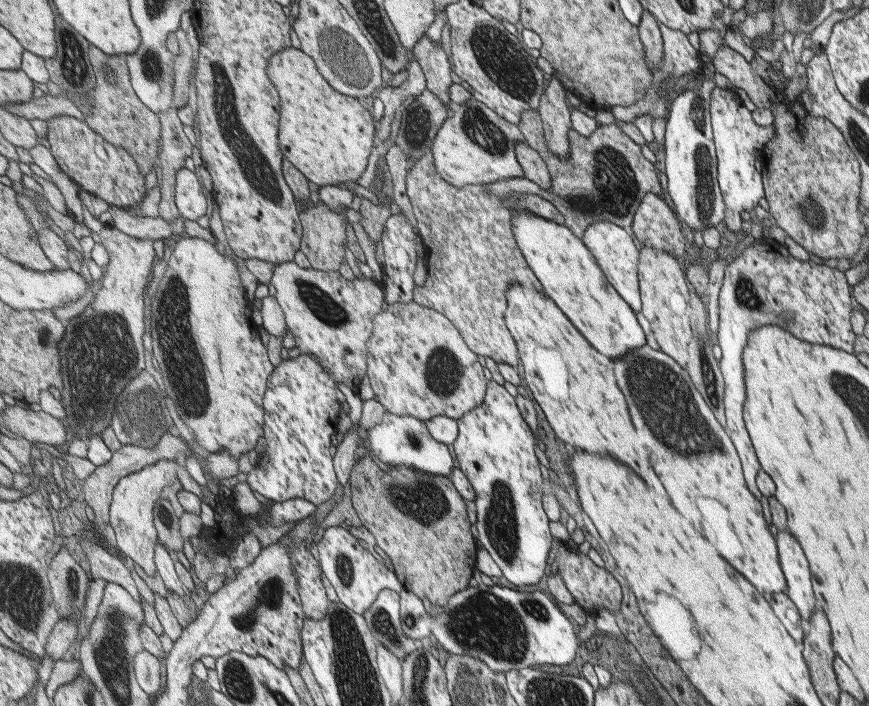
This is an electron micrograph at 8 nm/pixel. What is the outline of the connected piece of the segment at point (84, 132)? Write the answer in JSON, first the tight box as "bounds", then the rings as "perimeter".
{"bounds":[47,115,145,207],"perimeter":[[[61,115],[48,122],[47,139],[57,162],[87,195],[92,194],[103,199],[109,205],[133,207],[145,194],[143,176],[131,154],[122,147],[113,146],[93,132],[82,119],[71,115]]]}

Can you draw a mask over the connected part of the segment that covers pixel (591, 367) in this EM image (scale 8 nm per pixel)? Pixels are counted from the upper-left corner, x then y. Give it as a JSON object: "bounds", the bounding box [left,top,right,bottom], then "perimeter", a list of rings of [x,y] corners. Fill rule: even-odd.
{"bounds":[507,285,663,494],"perimeter":[[[523,285],[513,286],[508,294],[507,327],[515,334],[519,350],[523,350],[521,362],[527,374],[525,380],[529,388],[535,390],[535,400],[543,406],[559,438],[579,450],[619,458],[631,466],[647,486],[661,494],[663,488],[649,468],[647,450],[635,440],[623,394],[613,378],[611,360],[591,348],[587,338],[569,322],[567,314],[549,296]]]}

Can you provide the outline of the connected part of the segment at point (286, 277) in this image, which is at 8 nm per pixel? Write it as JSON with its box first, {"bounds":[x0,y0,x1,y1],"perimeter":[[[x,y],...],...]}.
{"bounds":[272,261,386,391],"perimeter":[[[294,261],[276,265],[272,285],[276,289],[276,297],[285,314],[288,330],[294,336],[295,347],[301,353],[316,358],[325,368],[327,374],[335,382],[361,391],[362,380],[367,376],[369,349],[367,343],[373,335],[373,319],[386,302],[385,289],[373,277],[370,281],[361,279],[347,280],[338,271],[319,271],[311,268],[301,268]]]}

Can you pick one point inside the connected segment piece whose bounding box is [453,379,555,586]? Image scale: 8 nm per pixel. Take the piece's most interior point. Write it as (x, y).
(496, 448)

